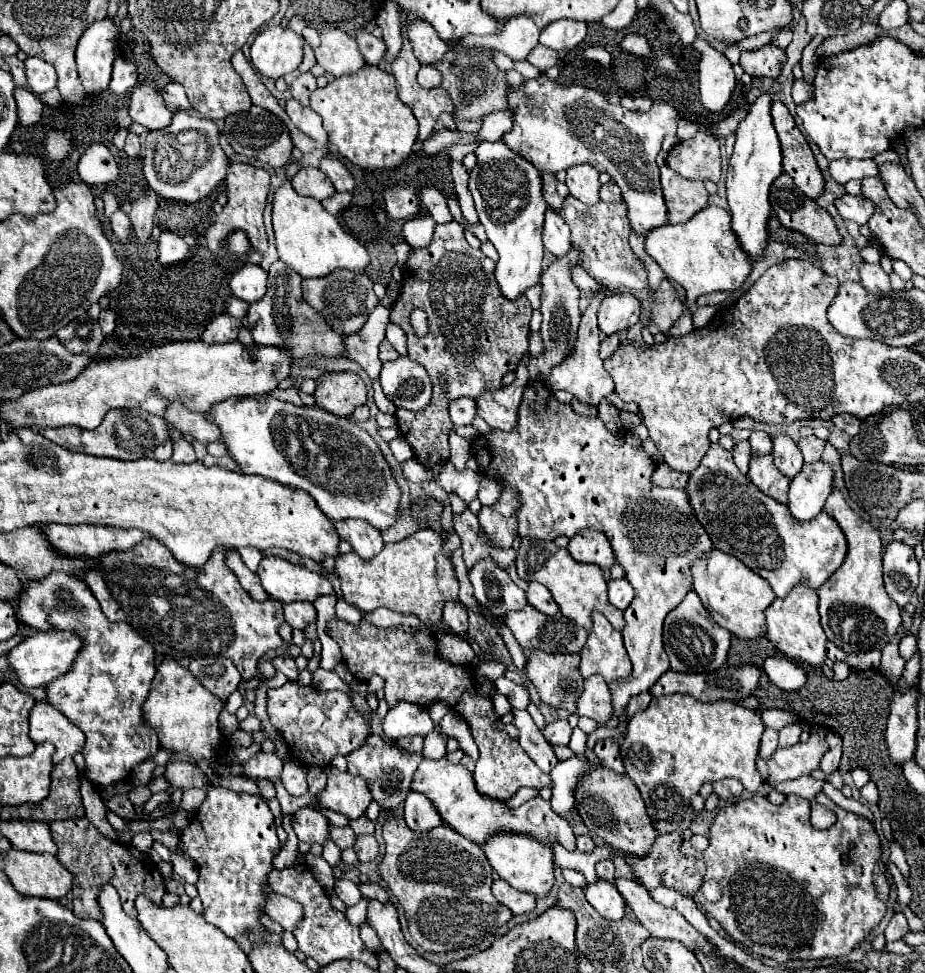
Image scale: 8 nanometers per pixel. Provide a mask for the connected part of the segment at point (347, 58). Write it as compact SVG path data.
M341 30L321 32L321 44L313 50L317 64L331 72L335 78L359 72L367 62L359 52L359 44L353 36Z

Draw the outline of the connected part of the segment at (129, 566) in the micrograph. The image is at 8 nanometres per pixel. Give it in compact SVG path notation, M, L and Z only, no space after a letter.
M149 538L129 552L97 558L103 572L87 574L85 584L101 604L109 622L127 622L143 634L157 654L181 666L195 658L223 656L235 664L243 680L259 678L263 682L261 674L257 674L259 660L267 652L283 646L279 636L279 626L285 622L283 604L273 598L265 602L253 600L231 570L227 570L223 552L215 550L205 566L193 570L191 566L179 566L167 546Z

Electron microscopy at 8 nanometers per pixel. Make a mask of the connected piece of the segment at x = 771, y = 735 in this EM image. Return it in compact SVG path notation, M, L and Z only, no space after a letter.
M767 728L765 736L761 738L761 752L759 752L759 756L761 758L769 758L769 756L773 756L773 750L777 750L777 748L779 748L779 744L777 744L777 732L771 730L771 728Z

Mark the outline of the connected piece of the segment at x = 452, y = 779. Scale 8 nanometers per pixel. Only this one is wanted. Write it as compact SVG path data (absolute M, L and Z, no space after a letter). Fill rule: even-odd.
M425 758L413 776L413 790L427 796L433 802L441 820L447 826L451 826L455 832L459 832L461 836L465 836L467 840L479 846L483 846L489 838L497 834L527 834L537 842L561 844L567 850L575 850L575 834L571 822L555 814L549 802L537 796L521 804L519 808L509 808L505 800L497 800L481 794L475 786L473 774L461 764L451 764L447 758L441 760Z

